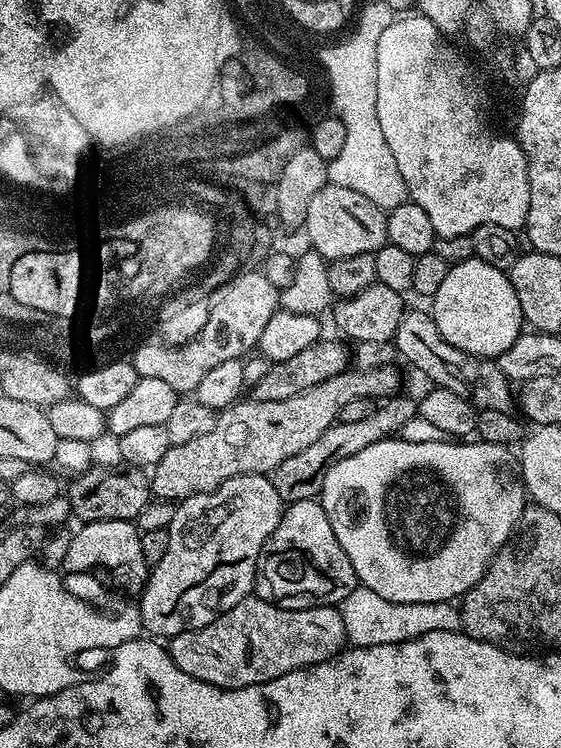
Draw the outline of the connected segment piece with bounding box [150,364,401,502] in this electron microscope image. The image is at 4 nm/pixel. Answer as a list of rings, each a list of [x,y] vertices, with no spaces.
[[[380,364],[377,368],[349,367],[347,372],[294,394],[294,398],[282,398],[282,402],[241,399],[217,419],[214,430],[166,450],[162,462],[150,472],[152,495],[157,500],[179,502],[199,492],[213,492],[235,476],[270,474],[286,458],[294,458],[294,454],[318,442],[330,425],[340,420],[340,408],[351,405],[352,400],[383,402],[400,391],[399,370]]]

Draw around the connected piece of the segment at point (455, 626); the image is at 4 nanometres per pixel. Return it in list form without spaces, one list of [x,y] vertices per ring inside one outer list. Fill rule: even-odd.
[[[358,586],[338,605],[342,622],[346,626],[347,643],[357,648],[382,646],[383,644],[401,644],[404,640],[413,640],[422,634],[431,632],[459,632],[460,608],[452,602],[390,602],[374,590]]]

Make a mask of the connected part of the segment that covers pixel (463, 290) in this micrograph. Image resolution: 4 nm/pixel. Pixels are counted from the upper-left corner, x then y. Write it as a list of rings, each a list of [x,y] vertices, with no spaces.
[[[479,258],[452,264],[430,304],[432,320],[440,331],[439,339],[477,358],[495,358],[506,351],[520,337],[525,323],[518,294],[514,294],[514,286],[507,275],[497,265]]]

